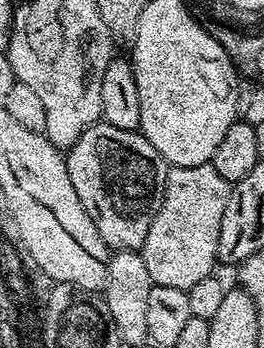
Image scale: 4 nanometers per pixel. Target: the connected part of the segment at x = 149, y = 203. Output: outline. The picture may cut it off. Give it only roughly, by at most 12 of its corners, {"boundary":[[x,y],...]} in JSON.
{"boundary":[[101,121],[64,155],[107,248],[138,251],[160,160],[138,131]]}

